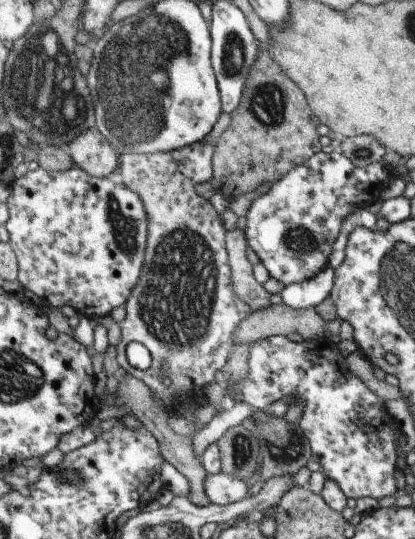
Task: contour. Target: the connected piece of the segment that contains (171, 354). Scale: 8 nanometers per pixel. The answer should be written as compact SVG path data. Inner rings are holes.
M203 140L196 142L194 146L174 149L166 153L140 154L134 150L133 153L123 153L118 156L120 168L117 177L130 190L142 196L150 224L141 280L126 304L125 318L119 322L121 340L117 345L117 360L126 373L136 376L148 385L154 402L158 402L166 412L194 423L195 409L201 408L206 403L203 388L215 382L216 373L222 372L224 364L229 362L234 346L234 331L252 314L250 306L244 300L240 300L234 290L227 250L227 230L222 224L221 213L216 212L212 202L198 196L196 192L196 186L200 182L214 178L213 166L217 143L219 141L213 143ZM130 342L140 342L149 351L152 362L147 369L139 370L128 362L126 348ZM160 370L164 370L164 374L168 372L171 379L170 386L161 383Z

